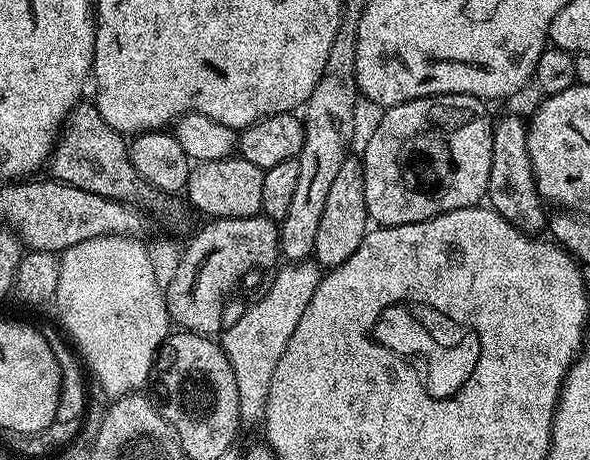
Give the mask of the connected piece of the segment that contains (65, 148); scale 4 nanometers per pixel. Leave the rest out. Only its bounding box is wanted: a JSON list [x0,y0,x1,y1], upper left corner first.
[48,103,140,202]

